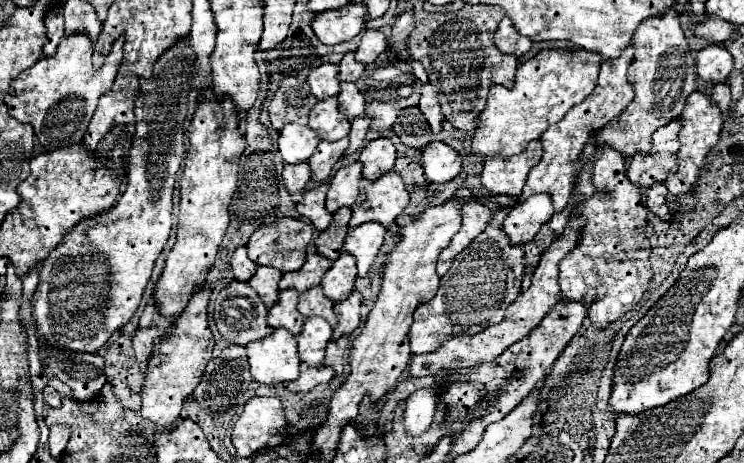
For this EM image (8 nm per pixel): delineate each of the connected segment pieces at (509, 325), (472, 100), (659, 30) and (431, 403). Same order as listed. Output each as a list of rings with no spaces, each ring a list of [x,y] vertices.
[[[574,216],[572,222],[566,228],[566,234],[560,236],[558,240],[554,240],[550,244],[550,248],[542,254],[540,264],[536,266],[534,274],[532,274],[532,284],[526,292],[518,294],[516,300],[506,308],[506,318],[496,324],[496,326],[488,326],[486,330],[482,330],[476,336],[454,336],[448,342],[444,342],[436,352],[432,354],[420,354],[420,356],[412,356],[410,362],[410,376],[428,376],[428,374],[436,374],[440,368],[472,368],[478,366],[482,362],[492,362],[496,356],[500,356],[508,346],[512,346],[514,342],[522,340],[524,336],[530,334],[532,328],[536,328],[540,324],[540,320],[546,316],[546,312],[562,298],[560,296],[560,286],[558,286],[558,262],[566,256],[566,252],[570,252],[576,246],[578,240],[578,230],[582,228],[582,218]]]
[[[466,4],[464,8],[448,14],[428,14],[414,8],[416,26],[408,38],[408,50],[418,60],[428,80],[438,88],[444,118],[458,130],[474,130],[474,118],[486,106],[486,94],[492,84],[514,84],[518,58],[502,54],[494,46],[494,32],[504,18],[504,10],[497,5]]]
[[[670,8],[662,18],[646,18],[646,22],[640,22],[632,38],[636,54],[628,72],[628,80],[634,84],[636,96],[630,106],[626,106],[626,110],[622,110],[622,114],[610,122],[610,126],[598,130],[598,144],[608,144],[626,158],[634,152],[650,152],[652,134],[660,126],[676,120],[688,94],[698,90],[696,60],[690,52],[688,38],[682,32],[680,14],[674,8]]]
[[[418,390],[408,398],[406,412],[404,412],[404,424],[412,436],[420,436],[432,424],[434,406],[436,406],[434,396],[436,396],[434,390]]]

